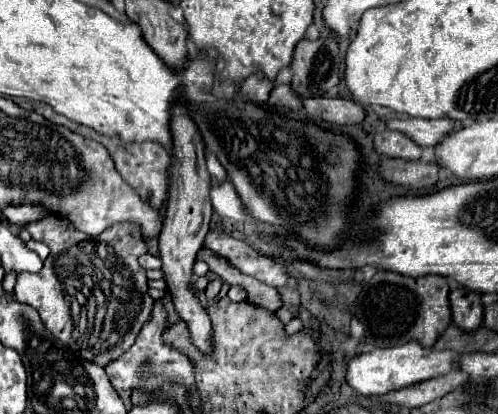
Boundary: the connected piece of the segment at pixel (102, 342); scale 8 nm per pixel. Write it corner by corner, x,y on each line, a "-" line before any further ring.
45,216
25,228
33,240
45,242
51,252
41,272
17,276
17,300
31,304
45,328
65,346
77,348
89,362
103,366
127,352
151,316
155,302
147,294
147,276
137,262
139,254
147,252
139,228
135,224
115,224
93,238
55,216

